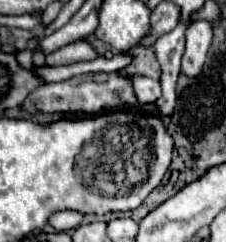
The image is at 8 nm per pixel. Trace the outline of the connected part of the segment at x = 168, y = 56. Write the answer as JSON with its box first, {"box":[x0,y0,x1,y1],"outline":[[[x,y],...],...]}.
{"box":[156,24,188,116],"outline":[[[178,24],[172,32],[162,34],[156,44],[156,56],[162,66],[162,98],[156,102],[158,114],[160,116],[170,116],[174,110],[176,102],[176,84],[180,74],[180,58],[182,58],[182,46],[184,46],[184,26],[188,24]]]}

